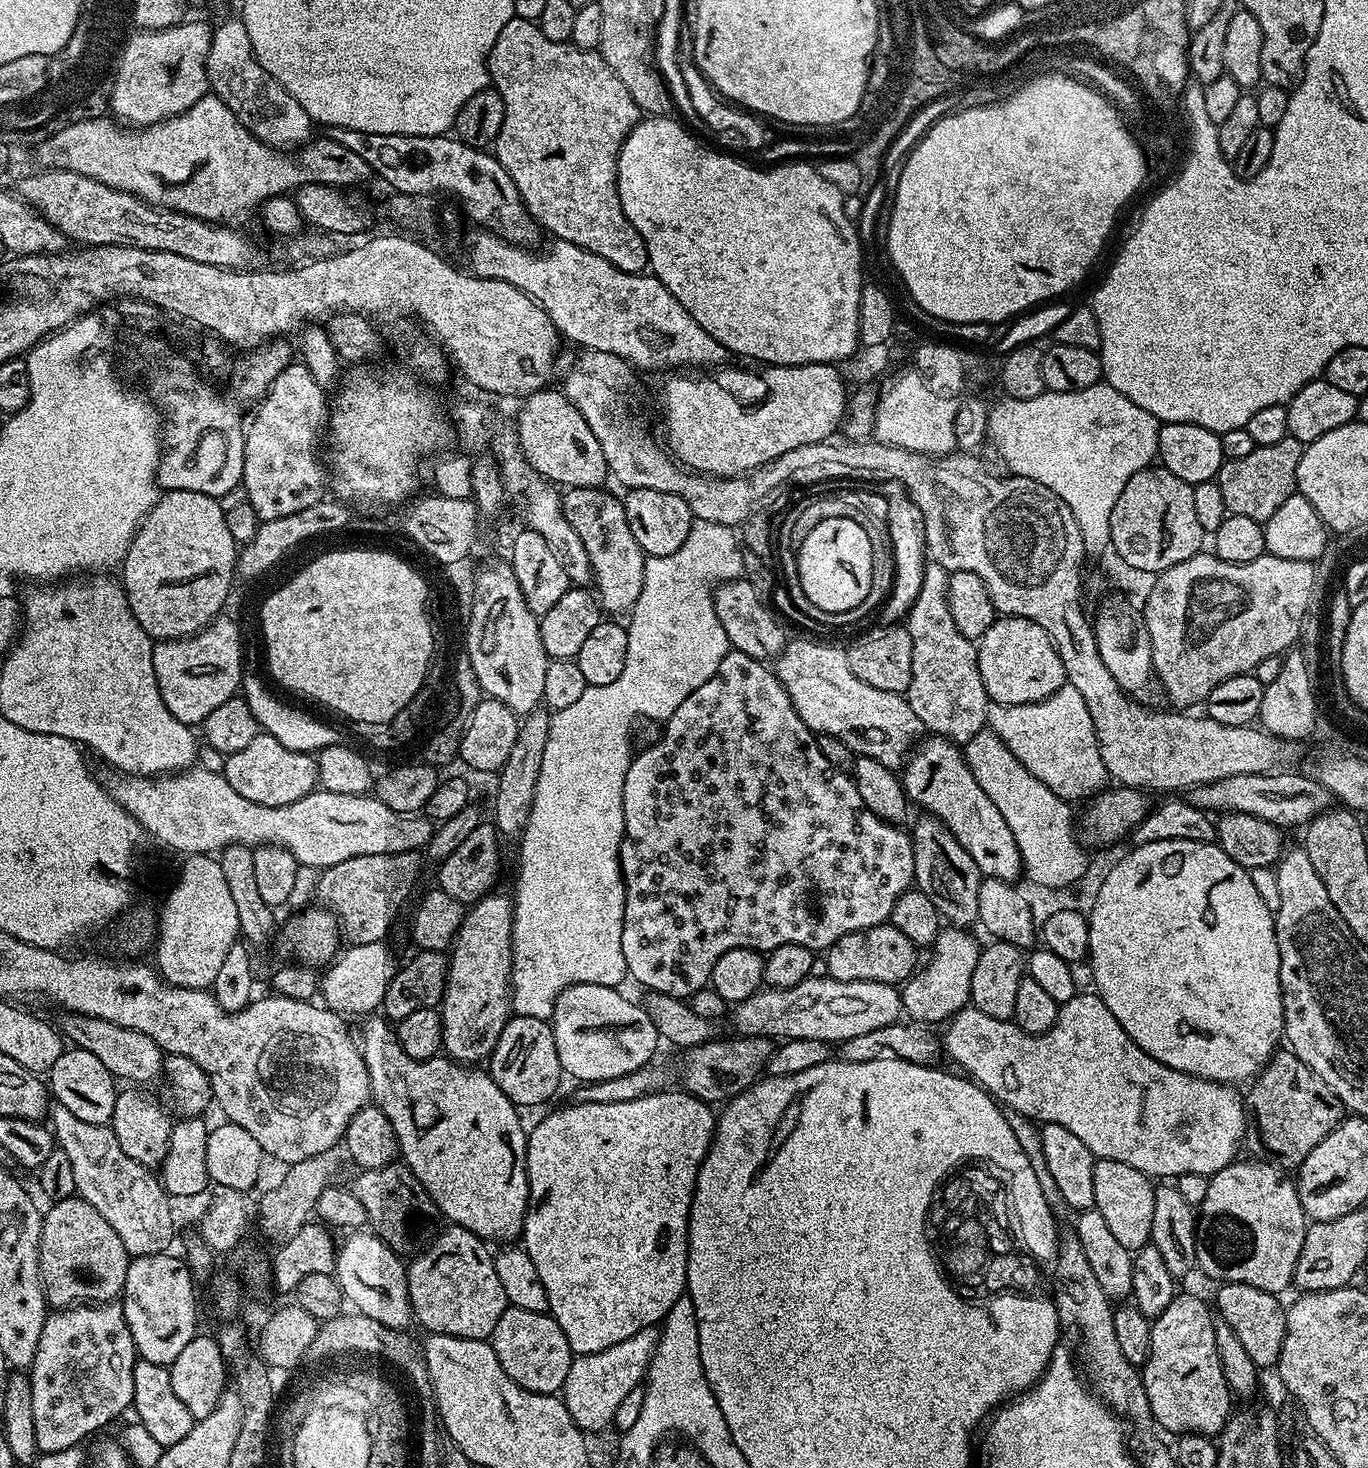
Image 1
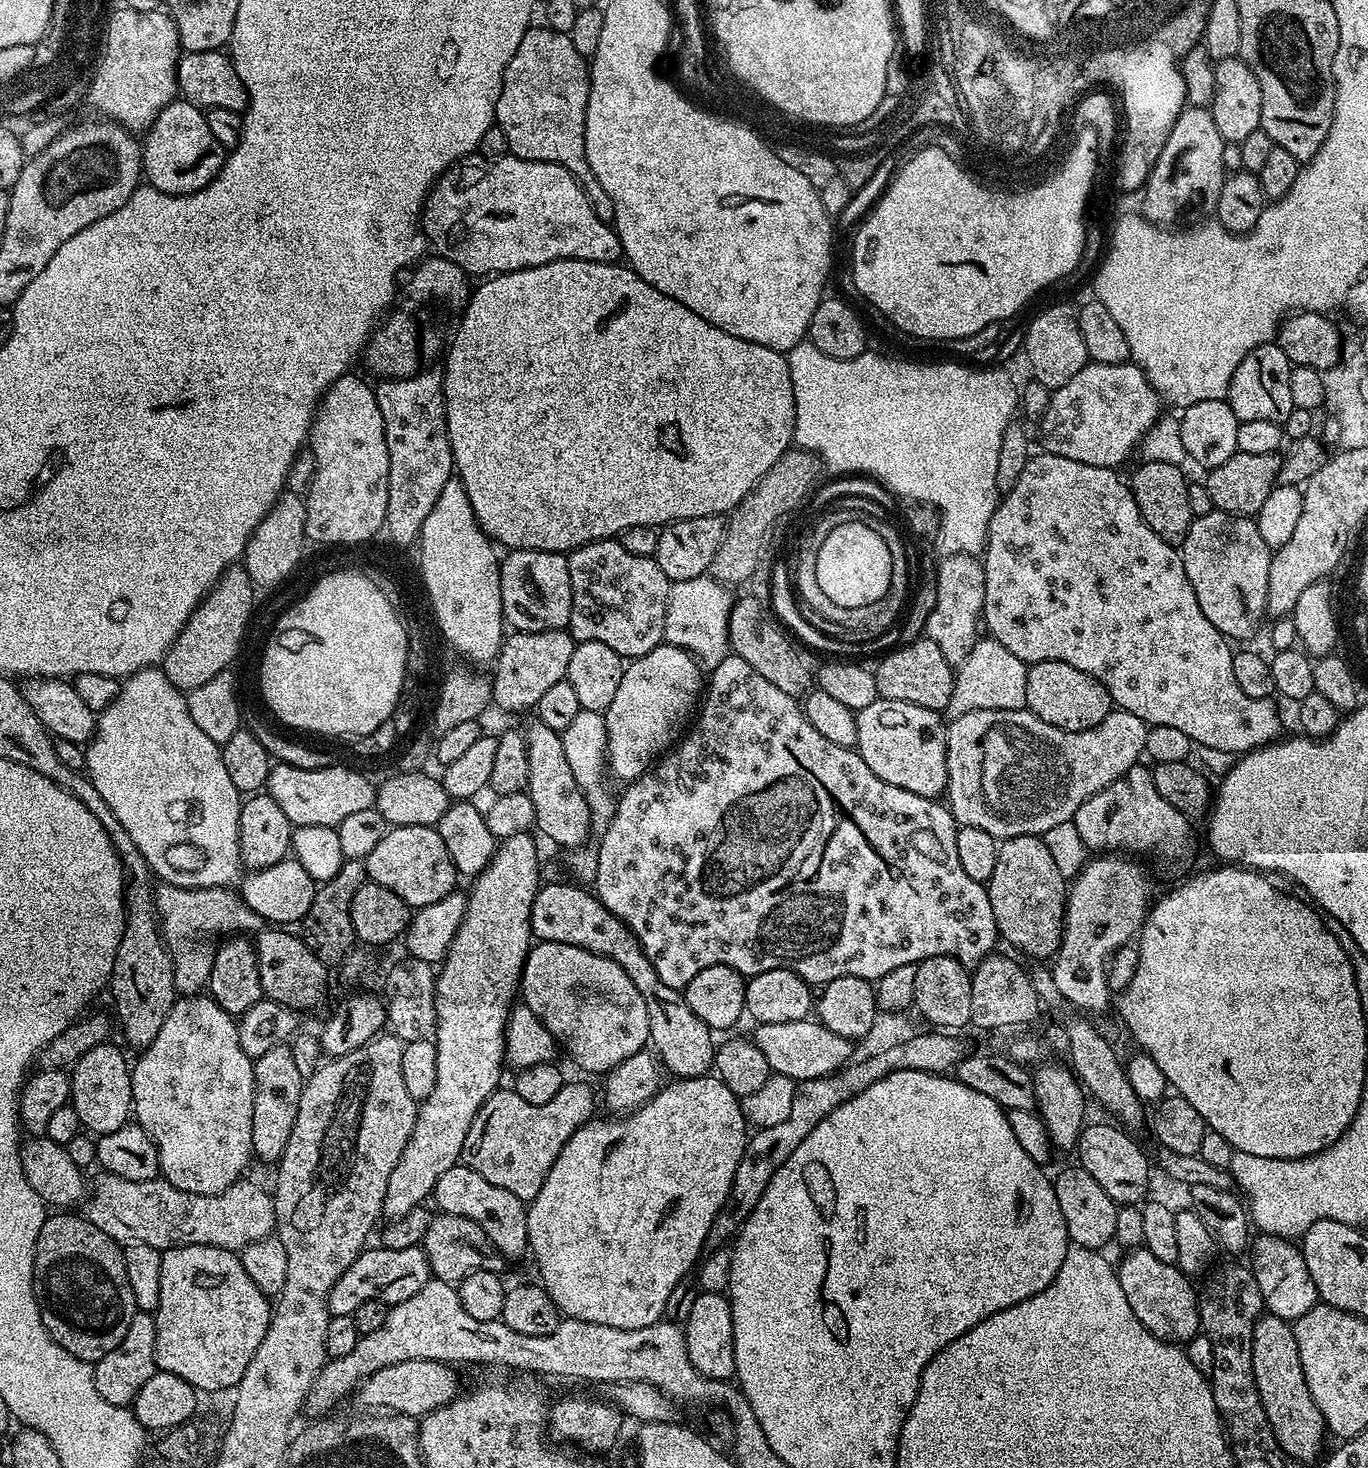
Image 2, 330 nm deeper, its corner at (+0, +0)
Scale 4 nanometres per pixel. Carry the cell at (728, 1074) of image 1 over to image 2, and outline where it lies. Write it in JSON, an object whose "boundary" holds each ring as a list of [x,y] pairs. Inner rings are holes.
{"boundary":[[[576,1080],[566,1082],[562,1086],[562,1090],[558,1090],[558,1094],[554,1094],[554,1098],[550,1098],[550,1102],[542,1102],[542,1106],[534,1106],[534,1102],[526,1102],[526,1098],[522,1098],[511,1087],[504,1086],[492,1093],[490,1098],[486,1098],[486,1102],[478,1110],[478,1114],[474,1114],[474,1122],[470,1122],[470,1130],[466,1134],[466,1142],[464,1143],[463,1163],[469,1168],[473,1168],[478,1174],[482,1174],[482,1178],[486,1178],[486,1182],[494,1182],[494,1186],[502,1186],[502,1190],[510,1190],[510,1194],[518,1194],[518,1198],[525,1202],[530,1202],[538,1194],[538,1190],[542,1190],[542,1182],[546,1182],[546,1174],[550,1174],[550,1166],[554,1166],[554,1158],[558,1158],[558,1154],[562,1154],[562,1146],[566,1146],[566,1142],[570,1142],[570,1138],[577,1130],[589,1120],[593,1119],[597,1104],[598,1096],[592,1093],[592,1088],[582,1081]]]}

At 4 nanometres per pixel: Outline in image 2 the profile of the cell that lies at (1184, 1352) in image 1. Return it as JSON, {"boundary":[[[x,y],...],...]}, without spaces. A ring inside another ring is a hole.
{"boundary":[[[1143,1246],[1131,1249],[1125,1256],[1128,1257],[1118,1264],[1118,1275],[1122,1290],[1126,1293],[1126,1302],[1130,1302],[1130,1310],[1138,1314],[1138,1322],[1142,1322],[1154,1338],[1167,1344],[1187,1344],[1201,1331],[1198,1292],[1193,1281],[1176,1264],[1154,1258],[1154,1254]]]}

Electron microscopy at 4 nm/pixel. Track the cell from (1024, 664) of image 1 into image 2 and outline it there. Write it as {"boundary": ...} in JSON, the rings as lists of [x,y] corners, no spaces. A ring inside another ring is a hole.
{"boundary":[[[1038,662],[1028,665],[1026,674],[1026,707],[1045,722],[1062,730],[1084,731],[1098,726],[1114,709],[1110,694],[1102,682],[1082,670],[1074,670],[1070,662]]]}

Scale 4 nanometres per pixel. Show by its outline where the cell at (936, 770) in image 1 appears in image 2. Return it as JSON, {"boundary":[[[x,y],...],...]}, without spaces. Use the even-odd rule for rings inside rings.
{"boundary":[[[877,699],[870,706],[856,712],[858,722],[858,738],[855,751],[859,752],[862,762],[882,778],[882,782],[890,782],[890,786],[902,786],[902,790],[910,790],[910,794],[918,794],[922,798],[937,799],[947,789],[946,774],[946,738],[948,729],[943,715],[929,708],[914,706],[910,702],[894,702]]]}

